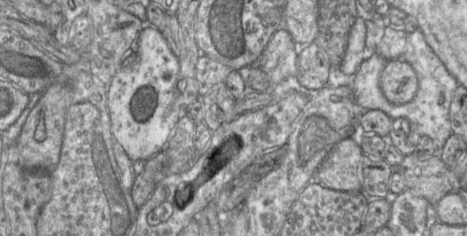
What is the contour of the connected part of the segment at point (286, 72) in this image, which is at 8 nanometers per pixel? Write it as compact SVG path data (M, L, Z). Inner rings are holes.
M279 28L272 35L258 59L258 66L272 85L277 85L290 76L296 76L300 52L298 46L285 28Z

